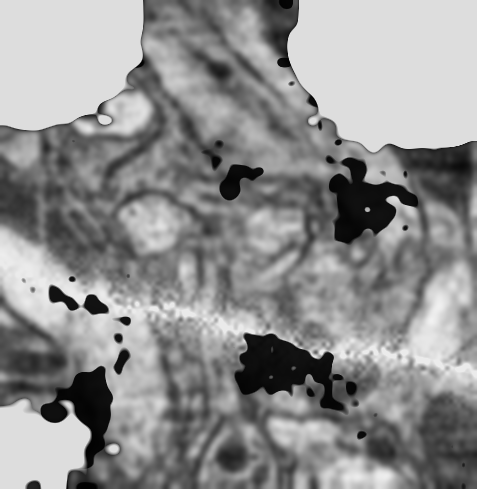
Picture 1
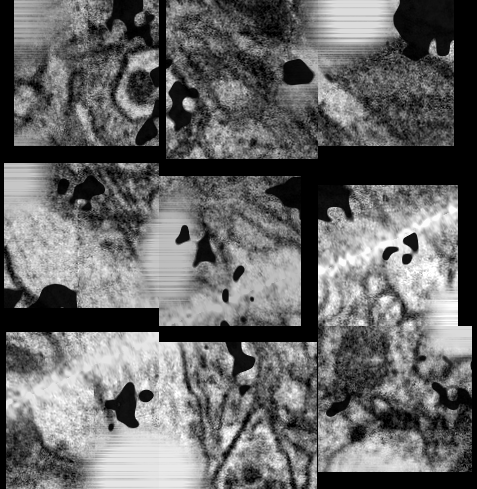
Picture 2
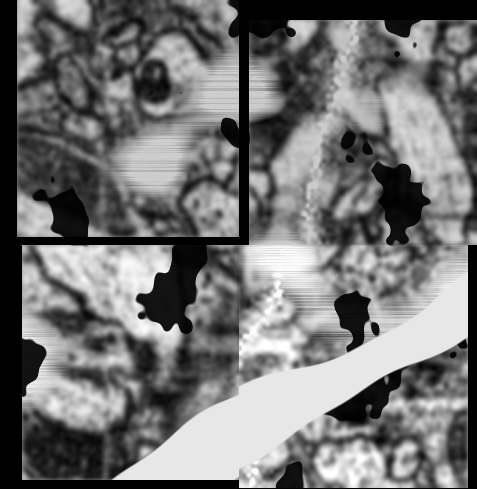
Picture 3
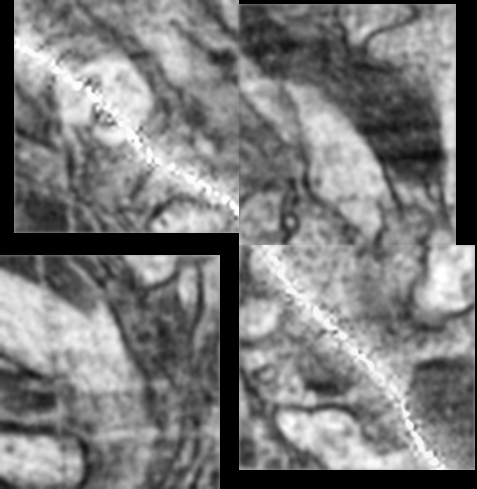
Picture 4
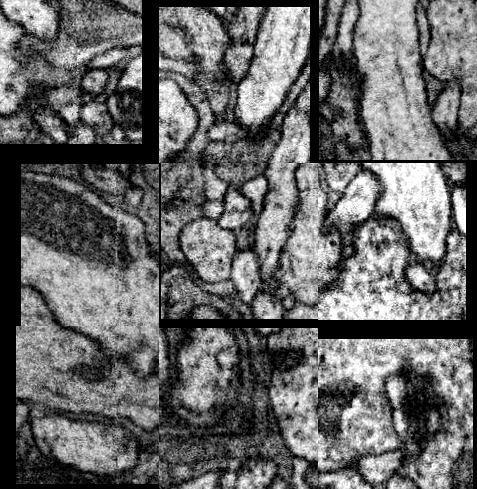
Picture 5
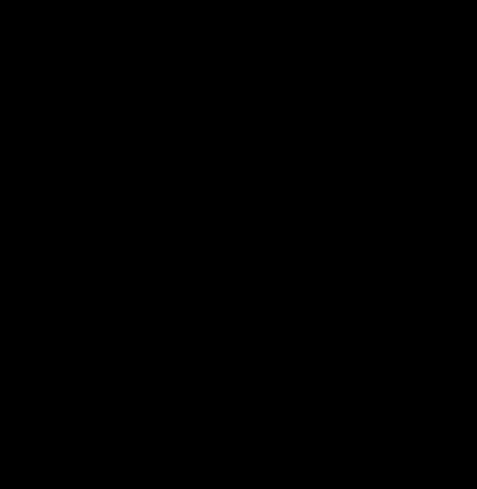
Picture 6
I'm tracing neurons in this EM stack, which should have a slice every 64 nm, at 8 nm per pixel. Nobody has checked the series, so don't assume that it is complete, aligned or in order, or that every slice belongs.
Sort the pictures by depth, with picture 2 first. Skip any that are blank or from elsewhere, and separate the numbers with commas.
2, 1, 4, 3, 5

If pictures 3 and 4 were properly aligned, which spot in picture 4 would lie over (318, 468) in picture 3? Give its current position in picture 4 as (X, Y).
(285, 435)

